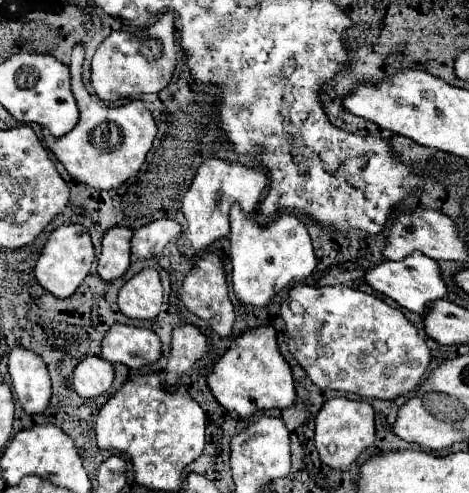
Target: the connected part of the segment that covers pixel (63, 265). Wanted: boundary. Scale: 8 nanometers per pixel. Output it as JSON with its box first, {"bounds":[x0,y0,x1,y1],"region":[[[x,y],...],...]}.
{"bounds":[34,225,94,299],"region":[[[64,225],[64,227],[58,227],[48,237],[48,241],[40,253],[40,259],[34,267],[34,273],[36,273],[38,283],[46,291],[50,291],[58,299],[66,299],[86,279],[92,261],[94,261],[94,247],[90,241],[90,233],[82,225]]]}

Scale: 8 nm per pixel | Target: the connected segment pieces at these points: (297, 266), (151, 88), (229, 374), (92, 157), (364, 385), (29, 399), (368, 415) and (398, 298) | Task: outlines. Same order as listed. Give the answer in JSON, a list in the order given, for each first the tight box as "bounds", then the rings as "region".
[{"bounds":[230,207,316,307],"region":[[[240,207],[230,211],[232,233],[230,233],[230,261],[232,261],[232,283],[236,299],[242,305],[266,307],[276,293],[288,287],[292,281],[302,281],[316,269],[316,255],[312,249],[306,227],[292,215],[282,215],[268,227],[258,225],[252,217],[242,215]]]},{"bounds":[92,13,176,101],"region":[[[164,13],[148,29],[112,31],[92,57],[92,89],[102,101],[118,101],[144,93],[162,91],[176,67],[176,27],[174,15]]]},{"bounds":[208,327,296,419],"region":[[[258,327],[240,335],[208,373],[208,387],[234,419],[250,419],[258,411],[288,409],[296,403],[292,369],[278,349],[274,327]]]},{"bounds":[42,41,156,189],"region":[[[84,41],[76,43],[72,49],[72,61],[70,61],[72,93],[80,107],[78,125],[62,137],[52,137],[46,127],[42,129],[42,135],[44,135],[46,145],[52,149],[56,159],[66,167],[72,179],[76,179],[78,183],[90,185],[94,189],[116,189],[126,179],[130,179],[130,173],[140,171],[156,139],[156,123],[140,99],[118,105],[118,107],[106,107],[104,103],[96,101],[84,89],[82,79],[80,79],[84,51],[86,51],[86,43]]]},{"bounds":[280,285,432,401],"region":[[[296,285],[288,293],[288,301],[282,301],[280,313],[288,329],[290,353],[304,367],[312,383],[324,391],[336,389],[360,397],[390,401],[400,395],[408,395],[416,391],[422,383],[422,377],[428,373],[432,361],[432,349],[420,337],[418,327],[410,323],[400,309],[390,307],[388,303],[384,303],[382,299],[370,293],[362,293],[346,285],[336,285],[336,287]]]},{"bounds":[8,347,52,417],"region":[[[18,347],[10,353],[8,373],[22,409],[32,417],[44,413],[52,397],[46,363],[36,353]]]},{"bounds":[314,399,376,471],"region":[[[330,399],[324,403],[316,417],[316,435],[314,445],[324,465],[350,471],[350,465],[356,463],[362,451],[372,447],[376,441],[376,425],[374,425],[374,409],[366,401],[350,401],[350,399]]]},{"bounds":[366,253,448,313],"region":[[[414,253],[414,255],[408,255],[406,259],[402,261],[384,261],[382,265],[374,267],[372,271],[366,273],[366,281],[378,291],[378,293],[384,293],[386,297],[394,299],[398,305],[414,311],[414,313],[428,313],[430,311],[430,305],[438,299],[444,299],[448,295],[448,287],[442,279],[442,271],[440,271],[440,265],[422,255],[422,253]]]}]

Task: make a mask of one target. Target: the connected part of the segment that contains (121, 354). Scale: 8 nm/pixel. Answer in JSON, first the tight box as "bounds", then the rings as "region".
{"bounds":[100,325,162,369],"region":[[[116,325],[106,333],[102,341],[100,357],[110,363],[122,363],[130,369],[140,369],[144,365],[152,365],[162,355],[160,337],[136,325]]]}

